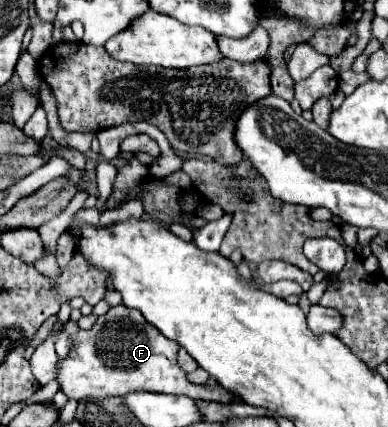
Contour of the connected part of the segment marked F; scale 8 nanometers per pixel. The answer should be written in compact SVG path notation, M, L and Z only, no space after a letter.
M118 304L112 306L106 314L98 316L90 330L82 330L78 322L68 320L64 332L72 340L72 350L66 358L58 358L56 380L60 382L60 390L68 398L84 400L120 396L132 390L150 390L162 394L182 394L192 400L212 400L228 404L234 396L218 384L190 384L184 370L180 370L180 366L176 364L176 352L180 346L164 338L164 334L148 324L138 310L128 310L126 306Z

